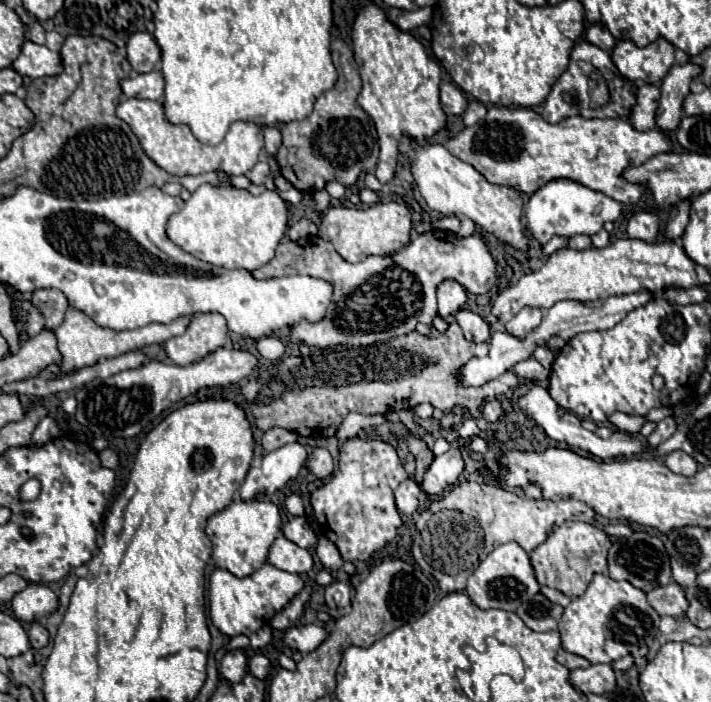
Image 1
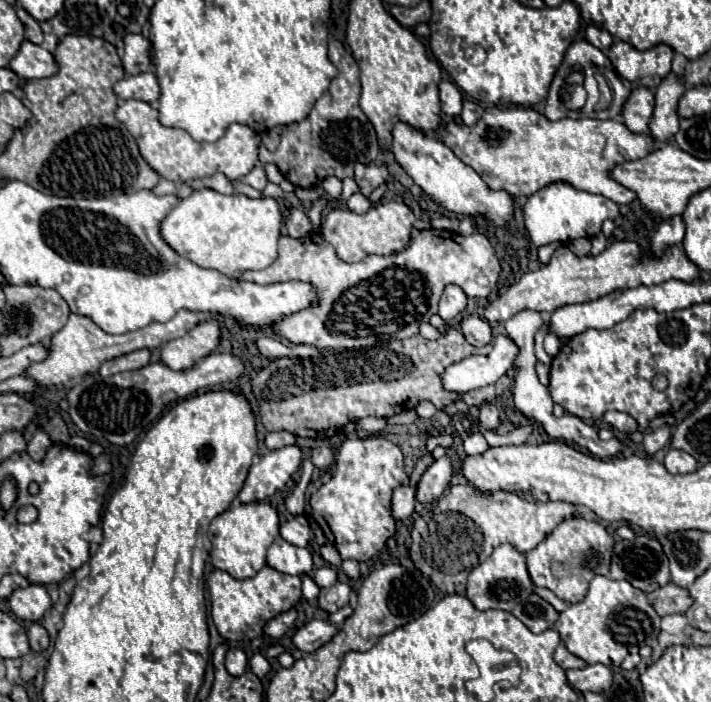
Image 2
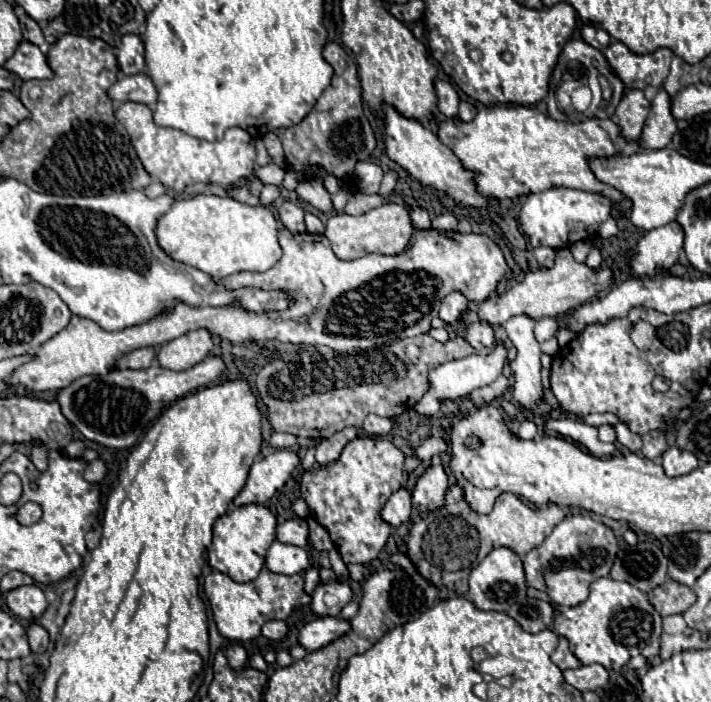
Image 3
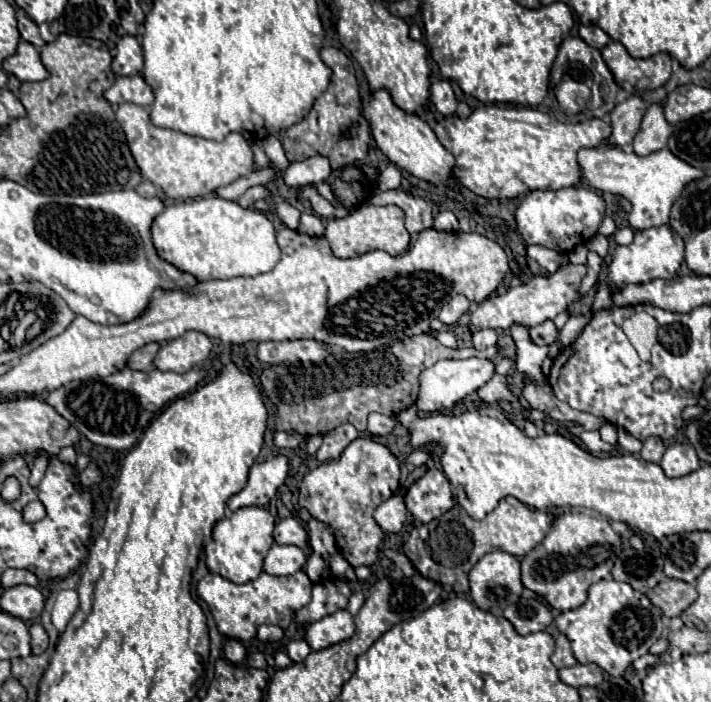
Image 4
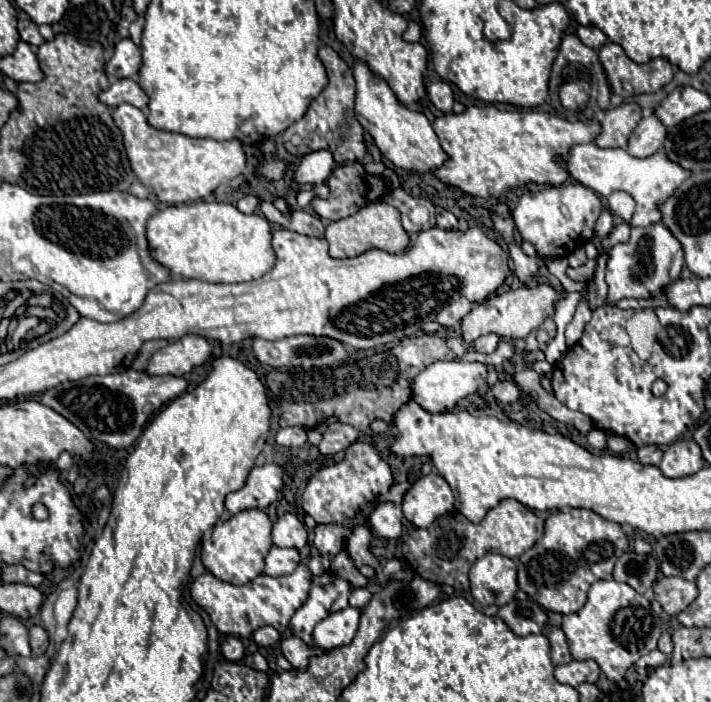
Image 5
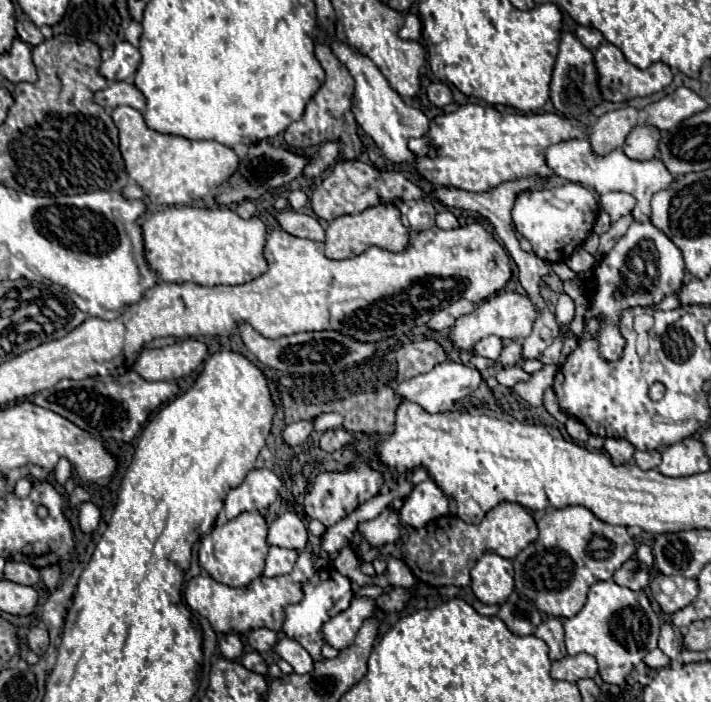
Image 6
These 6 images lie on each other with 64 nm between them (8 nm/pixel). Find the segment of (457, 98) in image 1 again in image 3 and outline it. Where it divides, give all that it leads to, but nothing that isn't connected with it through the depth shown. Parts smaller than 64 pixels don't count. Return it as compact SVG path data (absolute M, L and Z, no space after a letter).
M438 80L436 82L436 94L438 94L438 108L442 114L446 116L456 116L458 114L458 92L454 90L454 86L446 80Z

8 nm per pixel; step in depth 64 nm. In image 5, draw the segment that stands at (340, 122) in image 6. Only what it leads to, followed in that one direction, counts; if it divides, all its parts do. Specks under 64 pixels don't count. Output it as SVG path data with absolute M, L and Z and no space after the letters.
M330 46L320 48L318 52L322 64L326 66L328 72L328 86L322 90L322 94L318 98L312 100L306 116L300 122L294 122L284 134L284 148L296 156L302 158L310 152L316 150L328 150L332 152L336 164L344 164L344 162L358 162L364 158L366 154L366 146L364 146L364 128L362 124L356 120L354 114L354 96L356 96L356 84L354 84L354 76L352 76L352 68L346 64L346 60L332 50Z

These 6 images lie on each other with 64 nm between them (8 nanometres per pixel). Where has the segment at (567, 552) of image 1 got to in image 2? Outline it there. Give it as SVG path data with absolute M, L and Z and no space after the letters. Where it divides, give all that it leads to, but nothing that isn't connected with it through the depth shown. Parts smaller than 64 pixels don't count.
M568 518L562 524L558 524L544 542L540 542L534 550L526 554L530 578L536 586L552 590L558 598L570 604L580 602L586 596L588 584L594 576L608 576L612 546L614 540L602 524L586 518Z

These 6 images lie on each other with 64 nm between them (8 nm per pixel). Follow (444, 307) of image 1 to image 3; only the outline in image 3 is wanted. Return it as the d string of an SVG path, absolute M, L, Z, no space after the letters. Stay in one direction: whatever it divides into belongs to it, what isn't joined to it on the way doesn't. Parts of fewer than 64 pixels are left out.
M450 292L450 294L442 300L440 318L442 318L446 324L456 322L466 308L468 308L468 300L466 300L460 292Z

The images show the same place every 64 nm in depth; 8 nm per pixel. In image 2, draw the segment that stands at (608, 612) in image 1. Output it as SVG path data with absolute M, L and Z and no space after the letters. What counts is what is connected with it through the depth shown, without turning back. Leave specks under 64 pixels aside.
M596 576L590 582L588 594L584 600L570 604L556 622L556 630L564 646L578 658L588 664L604 664L618 668L626 658L628 650L638 644L646 644L648 636L658 638L660 634L660 616L648 602L646 594L634 588L626 580L610 580L606 576Z

